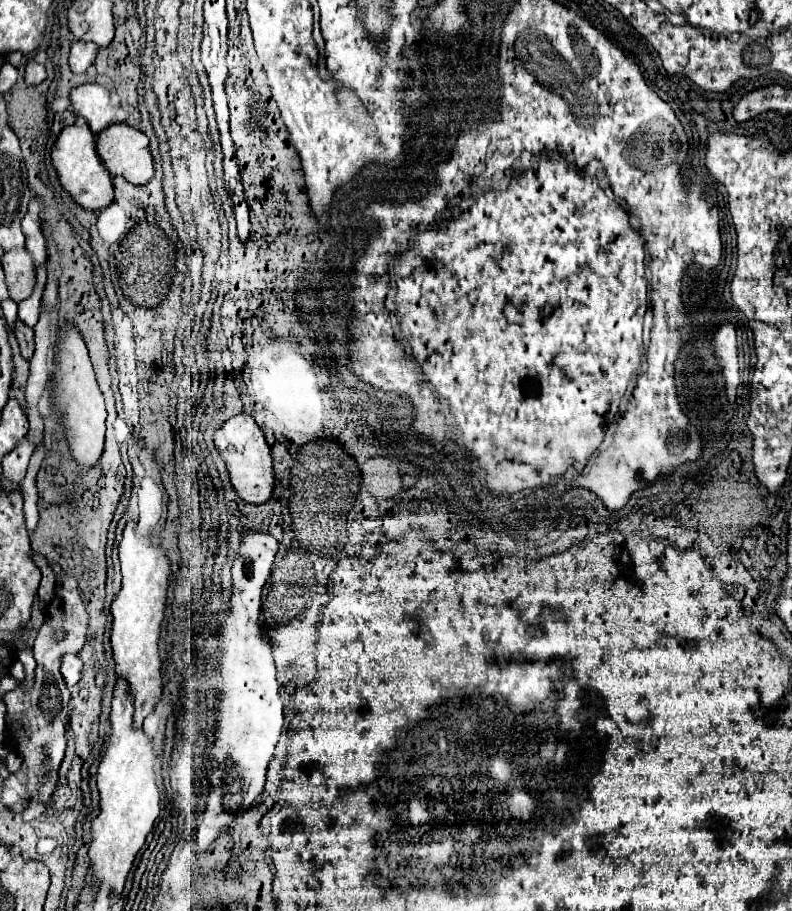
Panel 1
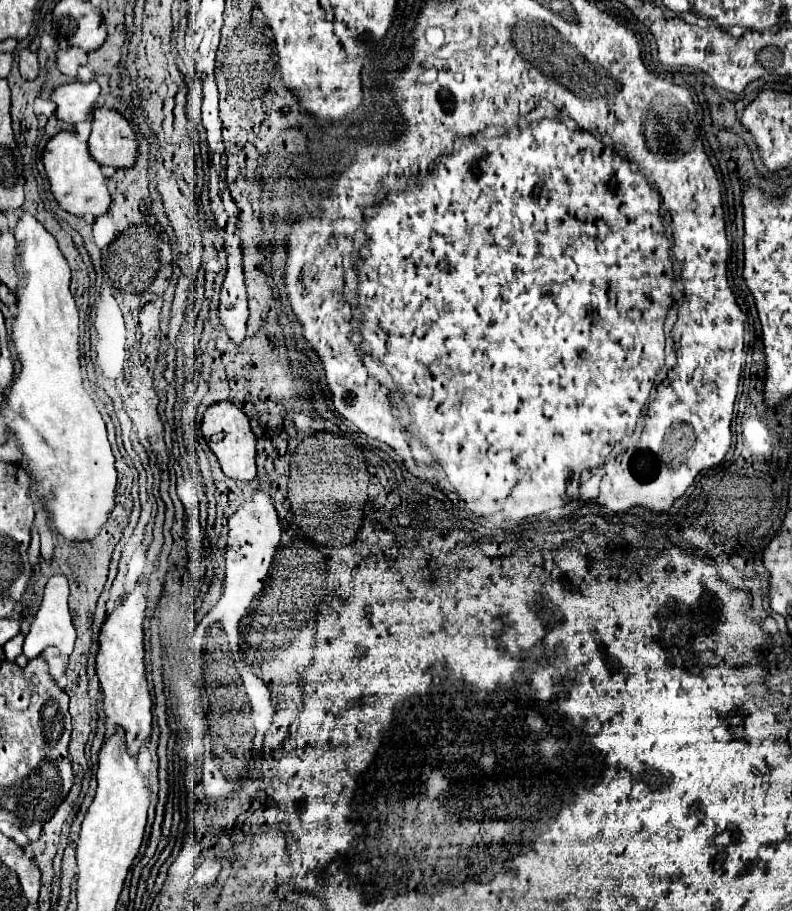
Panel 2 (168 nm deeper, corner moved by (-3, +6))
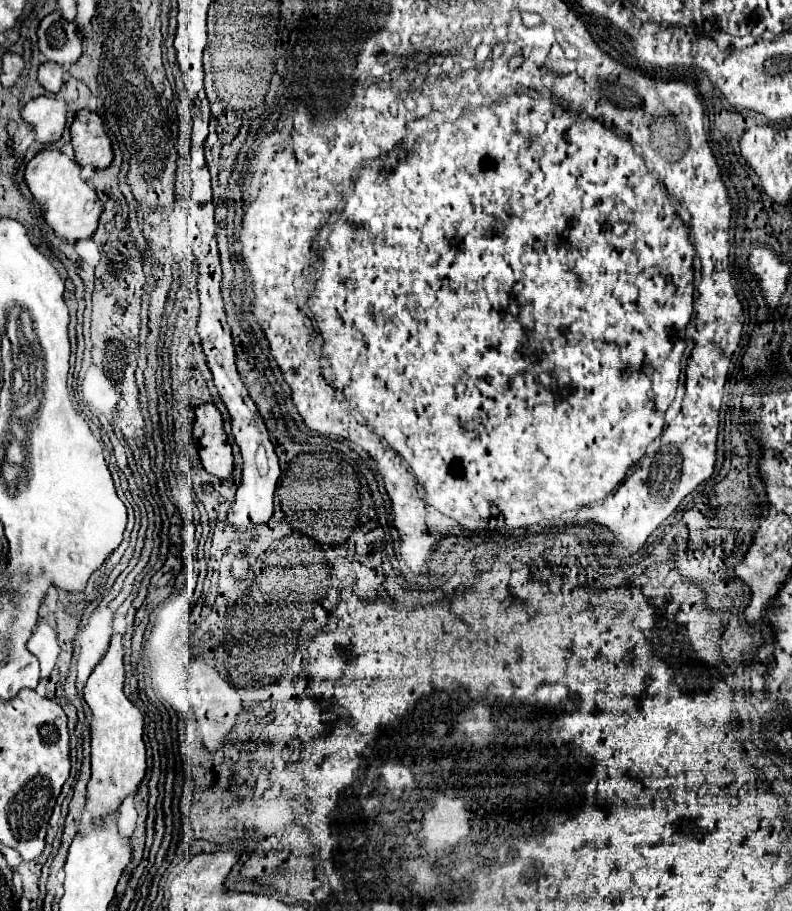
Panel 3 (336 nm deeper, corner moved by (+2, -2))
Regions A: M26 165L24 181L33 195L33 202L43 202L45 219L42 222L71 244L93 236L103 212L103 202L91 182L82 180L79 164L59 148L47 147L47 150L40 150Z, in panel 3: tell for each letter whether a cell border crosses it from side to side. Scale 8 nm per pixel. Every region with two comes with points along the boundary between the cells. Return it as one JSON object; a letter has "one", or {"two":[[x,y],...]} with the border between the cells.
{"A":"one"}

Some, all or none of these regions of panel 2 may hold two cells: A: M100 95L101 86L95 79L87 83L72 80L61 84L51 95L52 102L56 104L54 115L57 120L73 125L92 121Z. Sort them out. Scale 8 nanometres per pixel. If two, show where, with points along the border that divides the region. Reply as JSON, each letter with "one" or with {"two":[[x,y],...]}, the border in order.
{"A":"one"}

